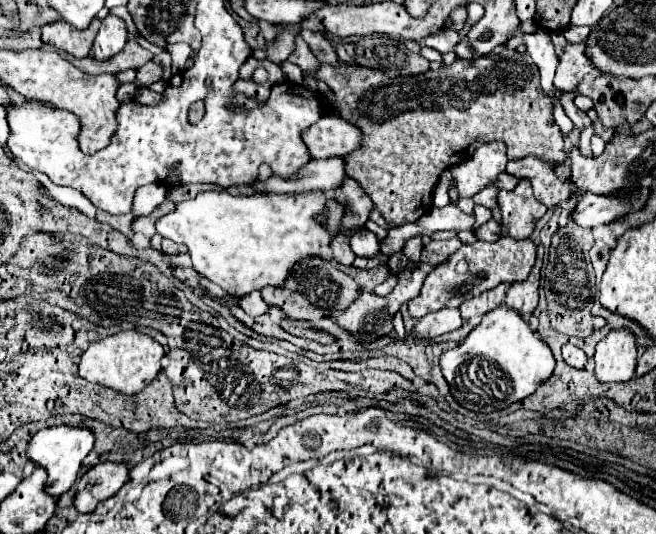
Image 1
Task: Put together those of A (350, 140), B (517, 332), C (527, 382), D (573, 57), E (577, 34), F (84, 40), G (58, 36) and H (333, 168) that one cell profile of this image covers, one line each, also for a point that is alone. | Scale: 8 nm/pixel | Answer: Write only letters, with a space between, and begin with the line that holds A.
A
B C
D
E
F G
H

